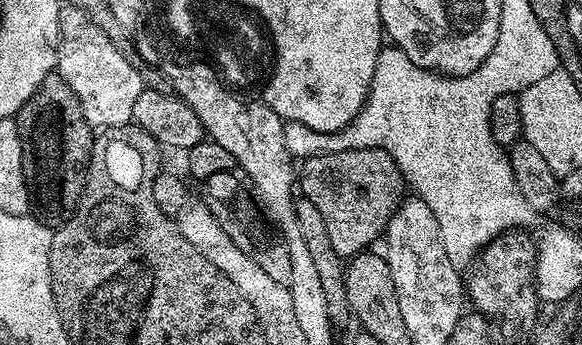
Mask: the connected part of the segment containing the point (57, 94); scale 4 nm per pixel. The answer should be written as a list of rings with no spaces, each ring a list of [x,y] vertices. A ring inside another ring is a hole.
[[[52,74],[24,102],[18,111],[20,142],[24,150],[24,174],[30,187],[37,219],[47,228],[59,228],[76,210],[80,194],[86,185],[86,173],[96,139],[95,129],[84,118],[82,103],[72,94],[68,82]]]

